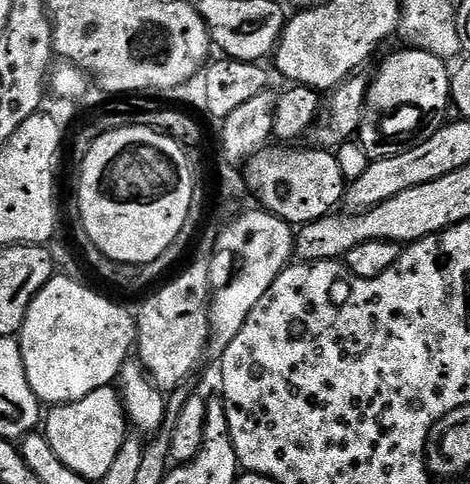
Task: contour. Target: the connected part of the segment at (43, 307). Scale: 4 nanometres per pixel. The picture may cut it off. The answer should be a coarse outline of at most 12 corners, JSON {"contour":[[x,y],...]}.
{"contour":[[49,279],[20,332],[43,404],[121,376],[136,319],[74,279]]}

